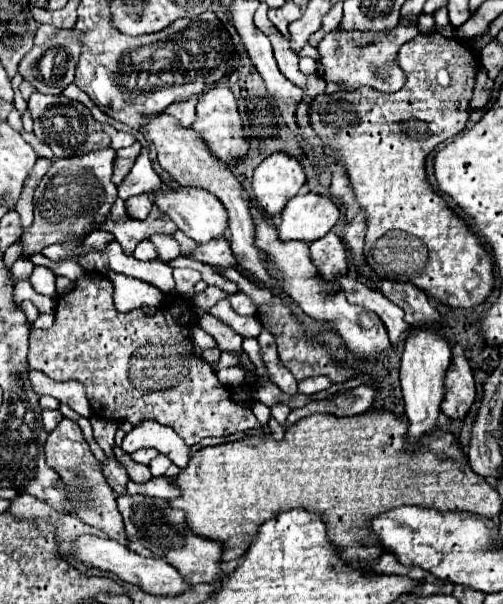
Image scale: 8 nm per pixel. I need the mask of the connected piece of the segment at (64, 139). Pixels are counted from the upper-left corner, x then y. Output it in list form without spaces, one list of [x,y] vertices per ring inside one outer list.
[[[34,92],[28,100],[28,110],[34,120],[34,134],[52,148],[54,158],[72,158],[110,146],[110,136],[104,134],[102,124],[96,122],[80,102],[72,102],[64,96],[46,96]]]

